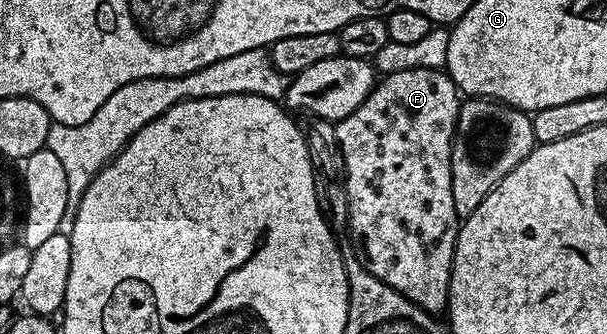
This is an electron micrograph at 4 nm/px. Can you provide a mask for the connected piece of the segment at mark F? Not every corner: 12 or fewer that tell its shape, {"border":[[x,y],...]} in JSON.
{"border":[[446,72],[380,77],[333,126],[350,241],[447,309],[461,225]]}

